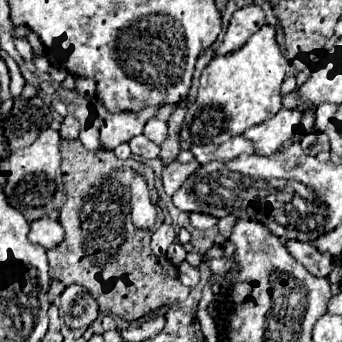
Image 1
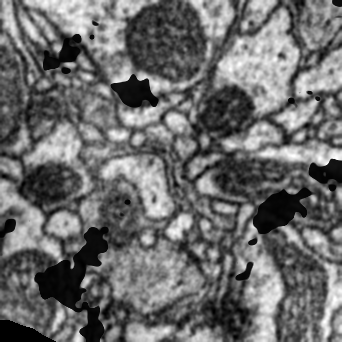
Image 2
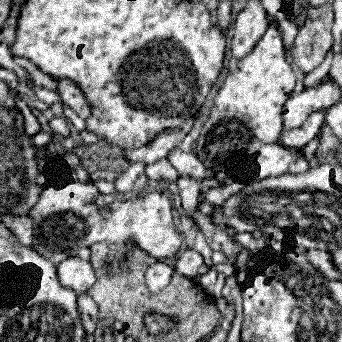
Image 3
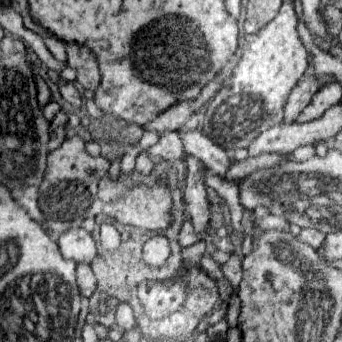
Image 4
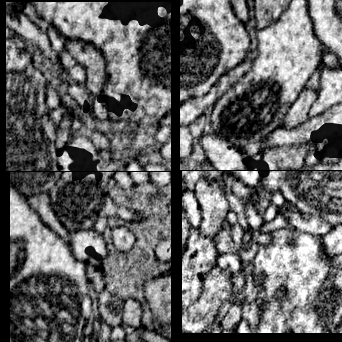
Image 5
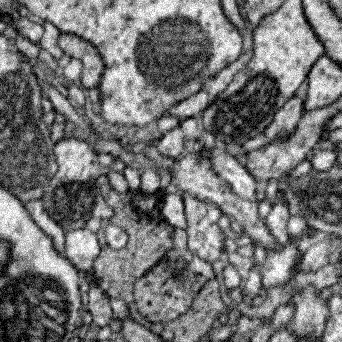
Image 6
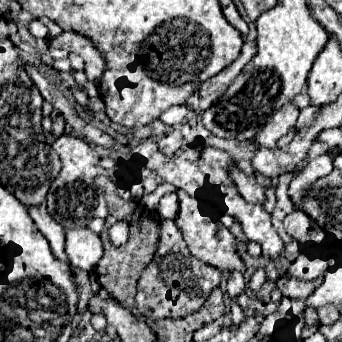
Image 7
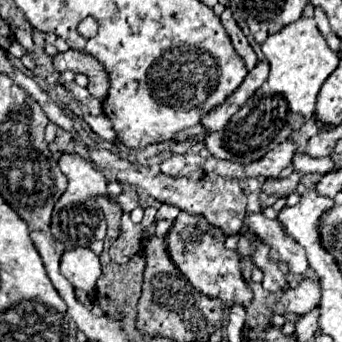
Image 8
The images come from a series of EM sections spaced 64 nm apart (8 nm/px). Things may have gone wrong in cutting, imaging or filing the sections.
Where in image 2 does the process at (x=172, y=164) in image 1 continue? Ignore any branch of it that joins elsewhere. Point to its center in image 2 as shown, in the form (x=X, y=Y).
(x=198, y=164)

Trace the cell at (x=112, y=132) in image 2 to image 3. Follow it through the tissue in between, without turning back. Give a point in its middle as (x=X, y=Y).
(x=125, y=180)

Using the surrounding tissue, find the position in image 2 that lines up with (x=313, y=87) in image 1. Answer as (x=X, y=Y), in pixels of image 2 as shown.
(x=327, y=73)

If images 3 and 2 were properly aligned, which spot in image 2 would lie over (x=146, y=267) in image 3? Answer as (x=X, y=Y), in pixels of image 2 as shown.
(x=135, y=226)

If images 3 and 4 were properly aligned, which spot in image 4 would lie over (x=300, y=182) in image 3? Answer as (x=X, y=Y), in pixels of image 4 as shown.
(x=305, y=164)

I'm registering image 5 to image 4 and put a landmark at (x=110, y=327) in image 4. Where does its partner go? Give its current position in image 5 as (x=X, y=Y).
(x=120, y=327)

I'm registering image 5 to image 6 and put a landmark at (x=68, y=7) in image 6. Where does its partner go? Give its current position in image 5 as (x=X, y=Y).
(x=74, y=8)

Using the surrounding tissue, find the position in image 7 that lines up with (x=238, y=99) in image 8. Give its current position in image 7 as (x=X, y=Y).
(x=233, y=72)

